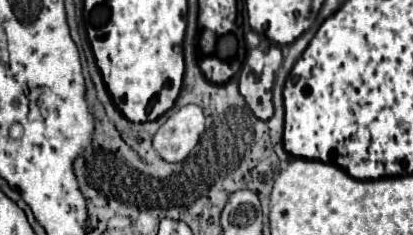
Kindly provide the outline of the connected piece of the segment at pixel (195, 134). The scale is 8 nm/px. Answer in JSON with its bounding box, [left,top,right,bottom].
[153,105,203,161]

